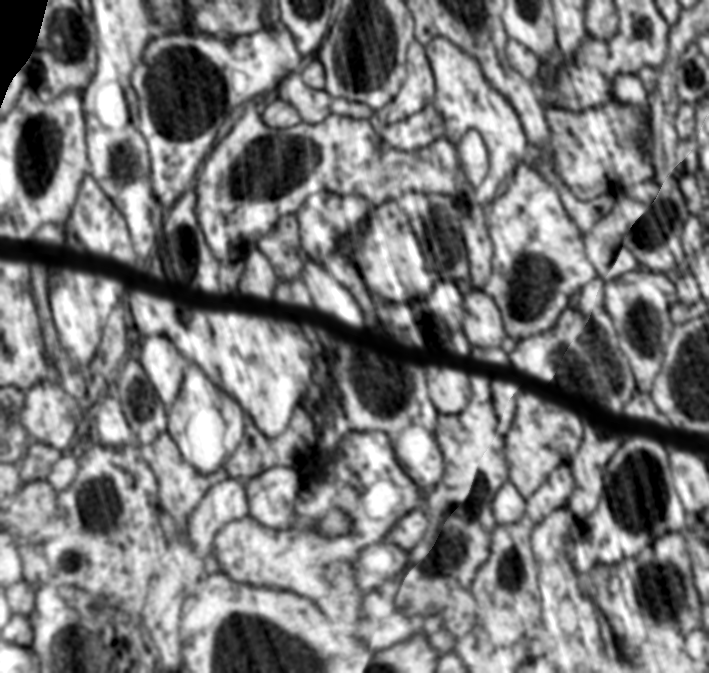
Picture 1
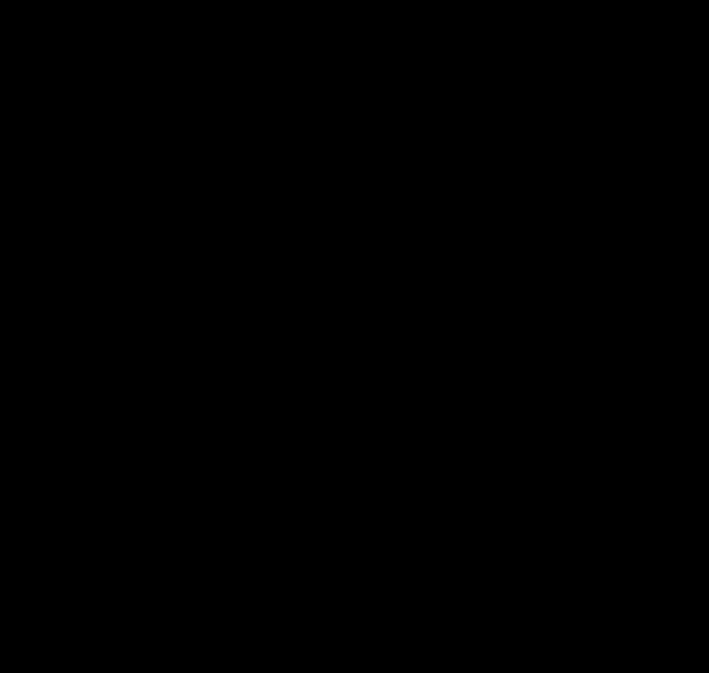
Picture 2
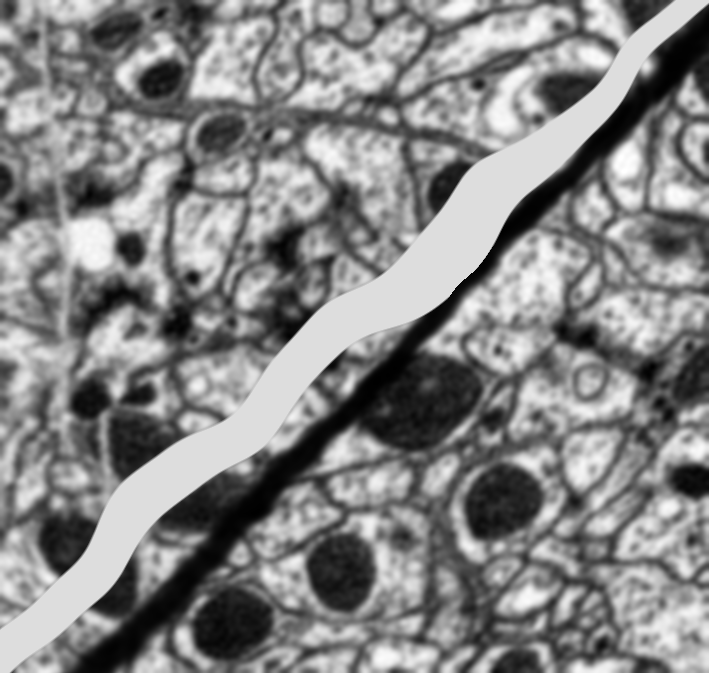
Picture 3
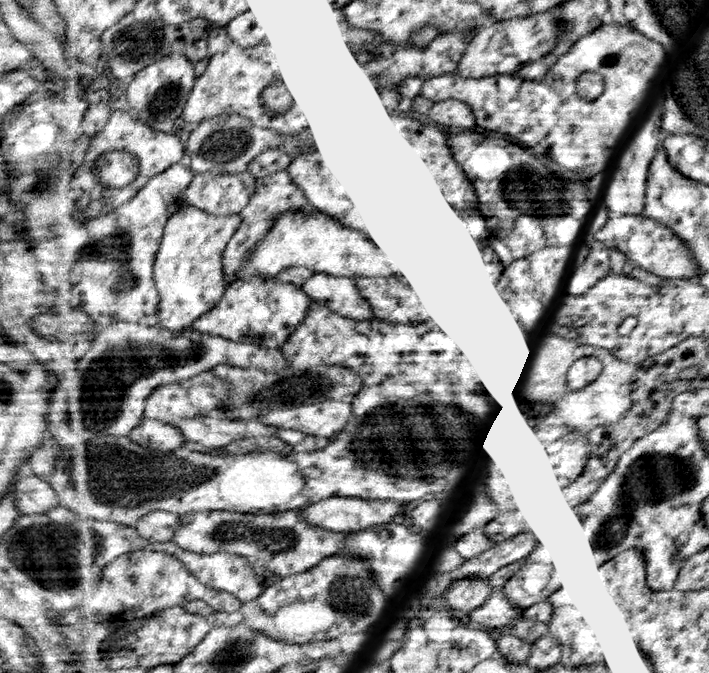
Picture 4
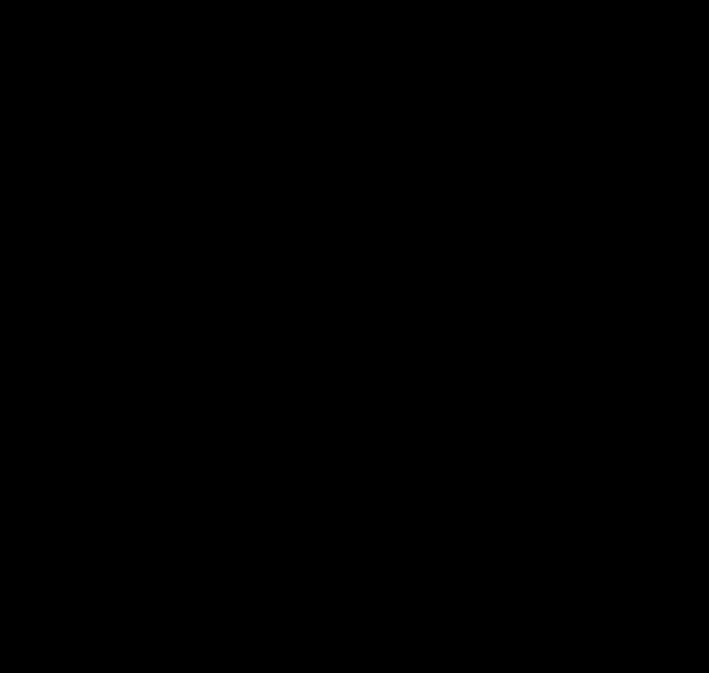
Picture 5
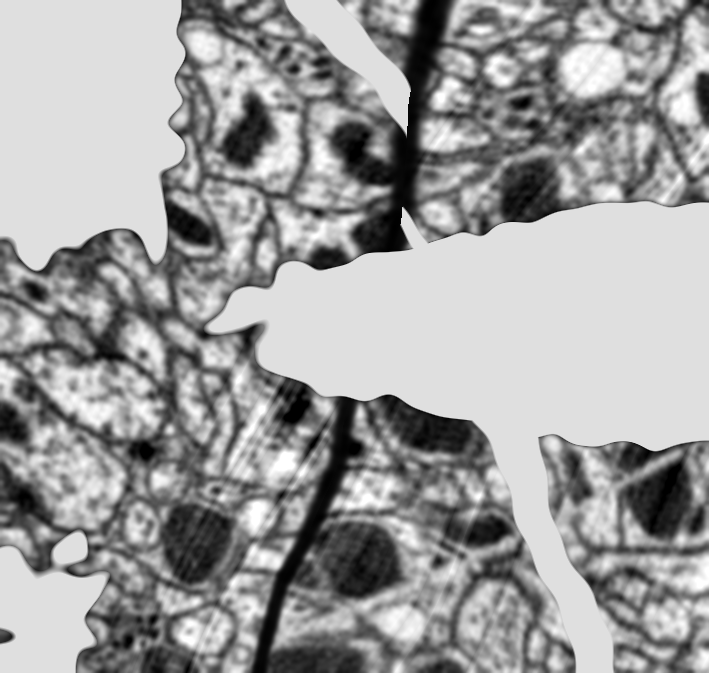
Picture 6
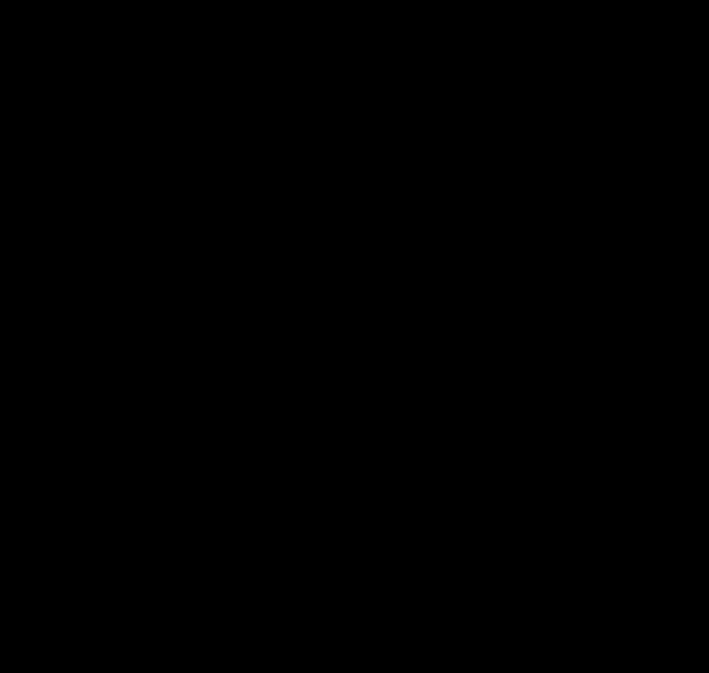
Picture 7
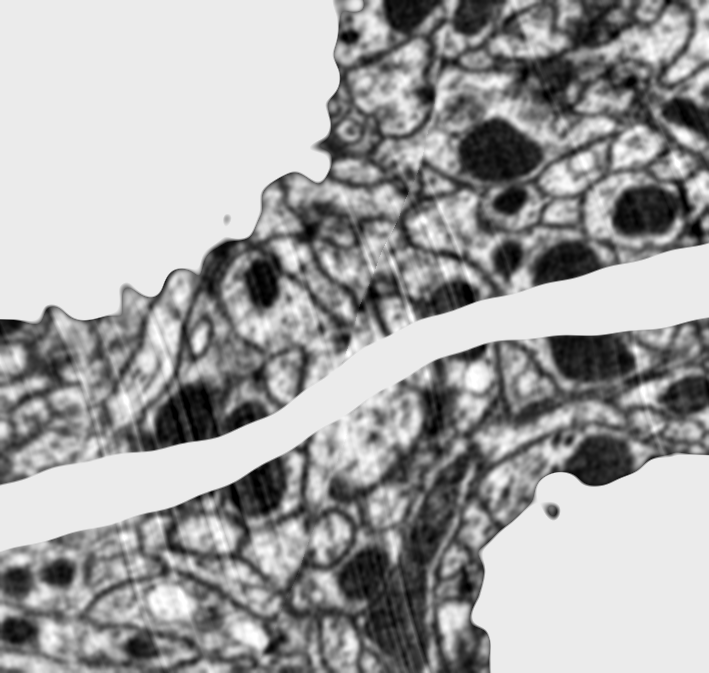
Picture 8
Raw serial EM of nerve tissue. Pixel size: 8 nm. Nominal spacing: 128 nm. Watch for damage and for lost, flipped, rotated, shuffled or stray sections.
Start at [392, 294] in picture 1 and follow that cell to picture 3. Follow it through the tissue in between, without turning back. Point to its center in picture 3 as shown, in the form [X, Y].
[504, 351]

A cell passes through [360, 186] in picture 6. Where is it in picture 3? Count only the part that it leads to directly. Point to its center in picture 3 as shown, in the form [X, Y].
[547, 400]

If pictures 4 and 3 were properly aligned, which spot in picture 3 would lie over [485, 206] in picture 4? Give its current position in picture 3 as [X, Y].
[414, 212]

